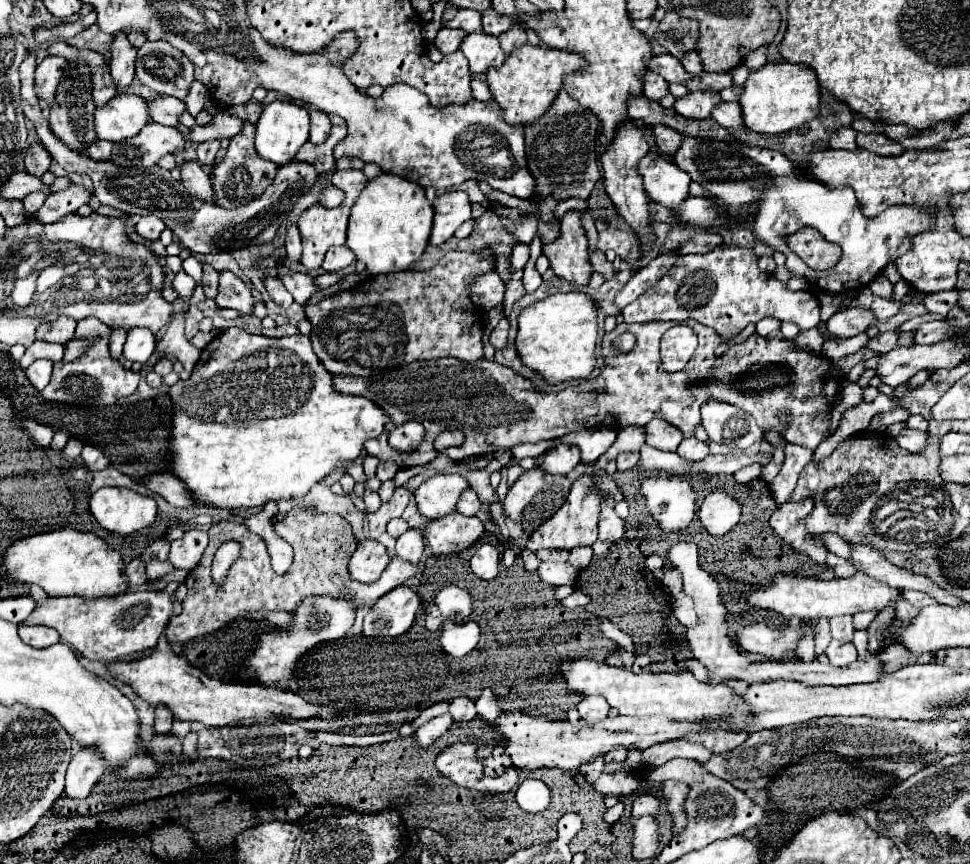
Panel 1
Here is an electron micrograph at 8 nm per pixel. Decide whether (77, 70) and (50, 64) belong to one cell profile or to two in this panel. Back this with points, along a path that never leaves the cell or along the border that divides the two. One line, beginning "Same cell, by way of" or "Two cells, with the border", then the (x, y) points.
Two cells, with the border (49, 102), (53, 102), (53, 100), (56, 98), (56, 91), (58, 85), (60, 84), (60, 81), (65, 77), (65, 70), (68, 66), (67, 60)

